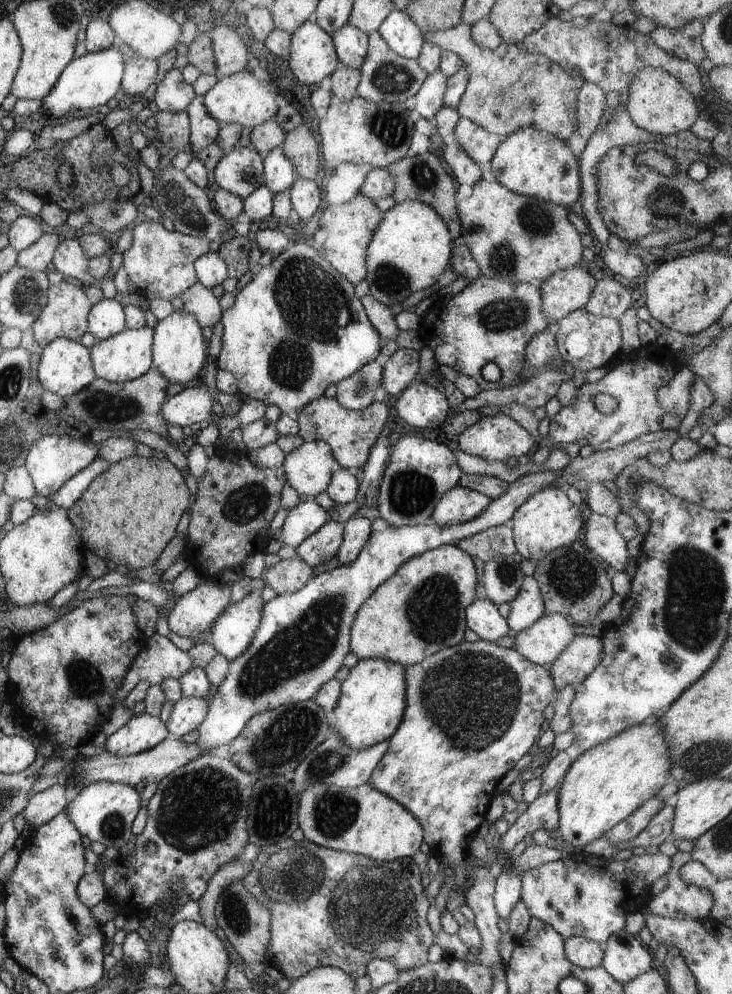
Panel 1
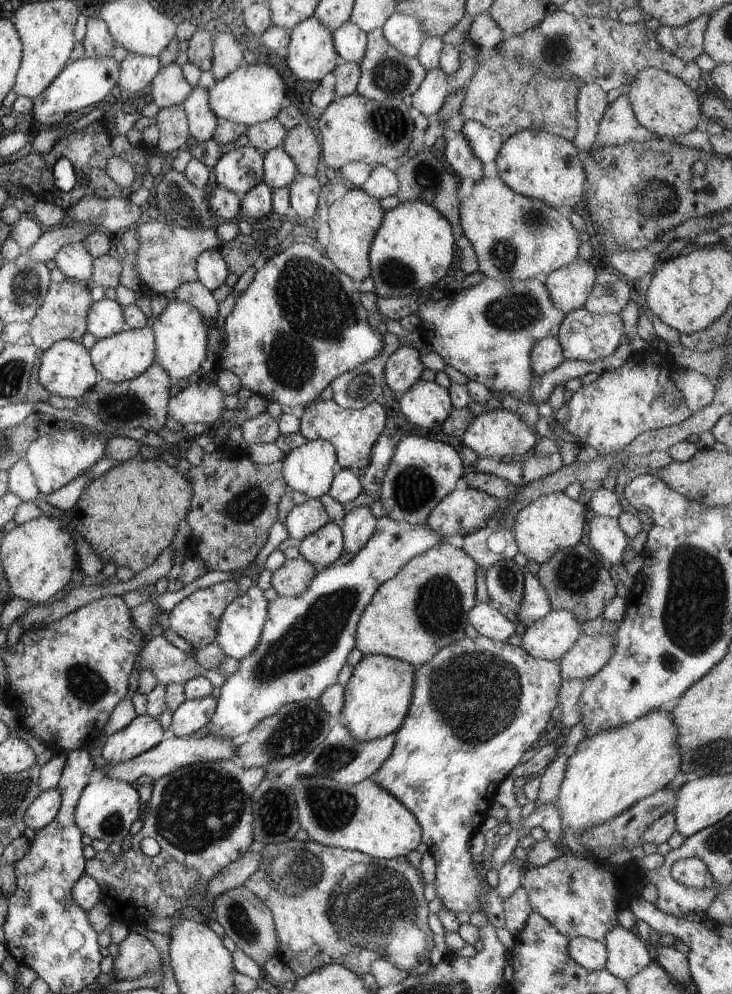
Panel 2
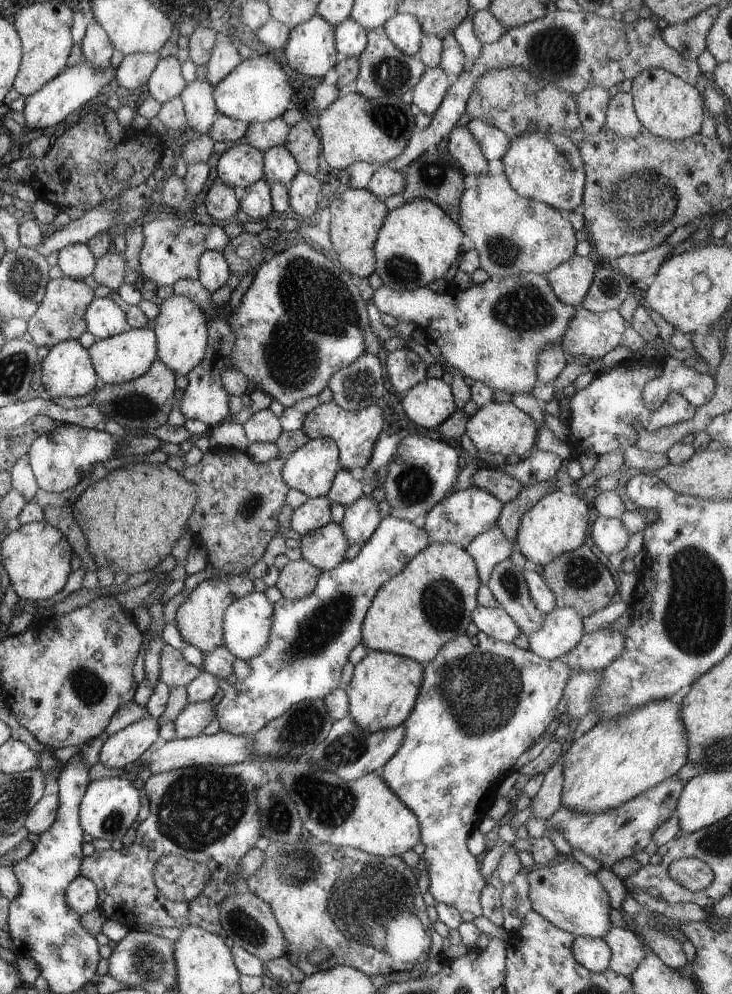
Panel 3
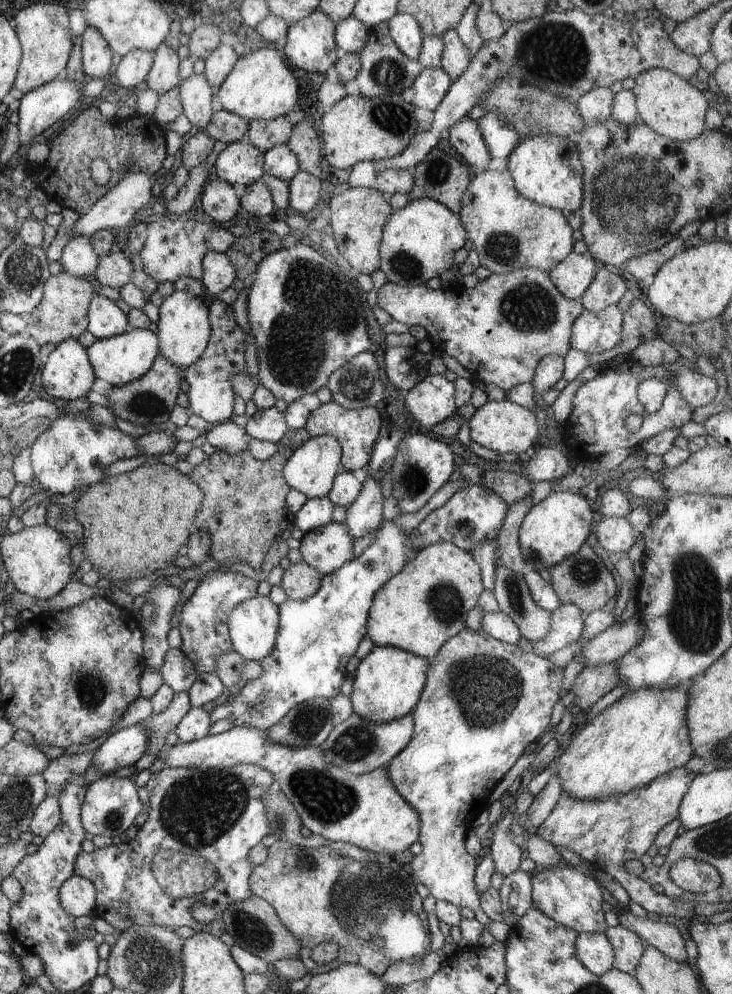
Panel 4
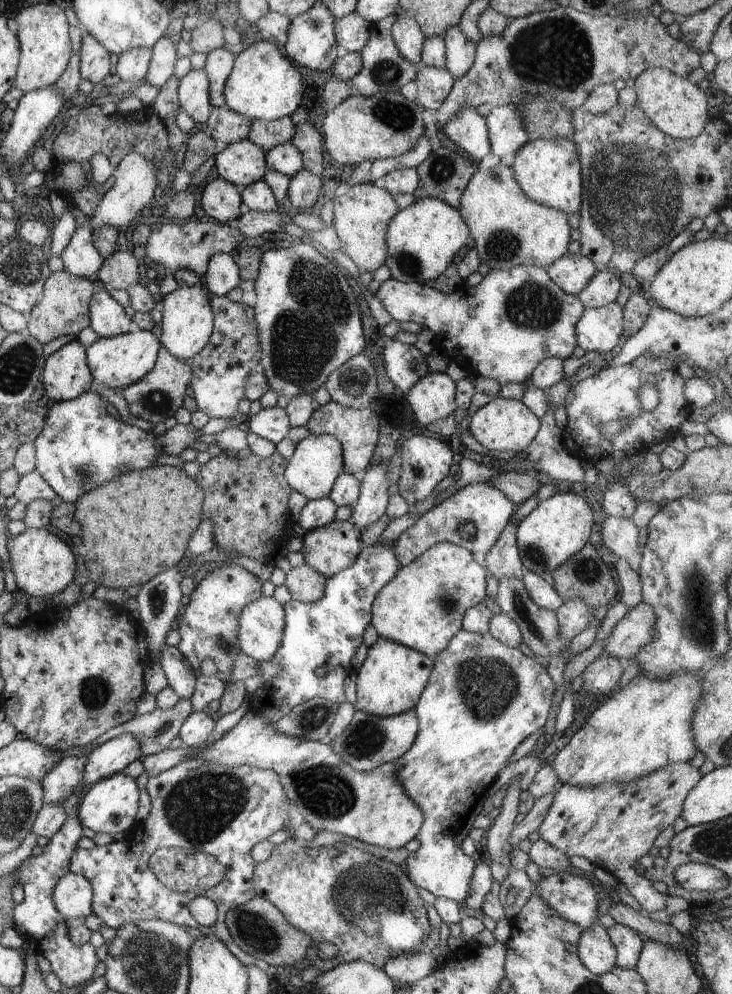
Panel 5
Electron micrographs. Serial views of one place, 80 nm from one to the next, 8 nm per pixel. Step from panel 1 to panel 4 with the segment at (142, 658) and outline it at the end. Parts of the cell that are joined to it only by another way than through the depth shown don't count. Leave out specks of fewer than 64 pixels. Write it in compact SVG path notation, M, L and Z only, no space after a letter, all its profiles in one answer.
M169 648L159 673L174 693L187 692L199 676L196 664L178 648Z

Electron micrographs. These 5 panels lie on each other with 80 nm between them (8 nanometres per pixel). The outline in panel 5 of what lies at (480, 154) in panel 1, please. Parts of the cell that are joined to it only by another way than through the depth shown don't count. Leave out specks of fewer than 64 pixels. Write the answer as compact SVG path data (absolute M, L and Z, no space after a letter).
M513 104L493 107L485 120L491 151L499 158L516 153L531 140L524 130L522 114Z

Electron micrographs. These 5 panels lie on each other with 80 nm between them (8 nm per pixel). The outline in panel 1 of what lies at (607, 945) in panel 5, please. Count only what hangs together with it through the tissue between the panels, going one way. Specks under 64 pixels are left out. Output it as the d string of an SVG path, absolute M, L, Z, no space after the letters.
M582 937L565 939L565 956L571 964L582 969L602 967L603 945Z

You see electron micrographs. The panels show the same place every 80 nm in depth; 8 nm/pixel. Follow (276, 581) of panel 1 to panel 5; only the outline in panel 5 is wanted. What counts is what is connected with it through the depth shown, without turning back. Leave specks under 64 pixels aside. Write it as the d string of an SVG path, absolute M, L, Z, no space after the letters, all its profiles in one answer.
M308 564L291 567L286 573L285 586L294 601L315 602L324 596L327 578L313 570Z

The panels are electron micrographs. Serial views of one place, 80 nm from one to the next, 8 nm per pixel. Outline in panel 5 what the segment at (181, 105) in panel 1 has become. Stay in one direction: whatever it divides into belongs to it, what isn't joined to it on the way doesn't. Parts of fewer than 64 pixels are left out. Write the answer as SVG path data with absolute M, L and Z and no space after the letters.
M165 35L154 46L148 73L145 77L148 84L161 89L174 76L174 68L179 60L175 46L172 40L166 38Z

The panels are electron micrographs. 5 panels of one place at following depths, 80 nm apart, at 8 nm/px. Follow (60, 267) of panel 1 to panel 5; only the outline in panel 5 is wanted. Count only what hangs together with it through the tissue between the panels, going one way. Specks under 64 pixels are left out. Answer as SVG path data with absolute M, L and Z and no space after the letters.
M72 208L72 212L76 216L78 228L62 252L63 270L74 276L90 278L96 276L105 259L92 243L92 230L88 226L89 217L75 208Z

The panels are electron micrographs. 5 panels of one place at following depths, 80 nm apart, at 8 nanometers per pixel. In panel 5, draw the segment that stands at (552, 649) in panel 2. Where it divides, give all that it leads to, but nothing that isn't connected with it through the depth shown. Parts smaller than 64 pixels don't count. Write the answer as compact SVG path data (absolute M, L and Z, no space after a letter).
M582 598L566 601L561 608L555 611L560 638L570 642L586 630L590 624L592 612L593 610L590 610L590 606L586 606Z

